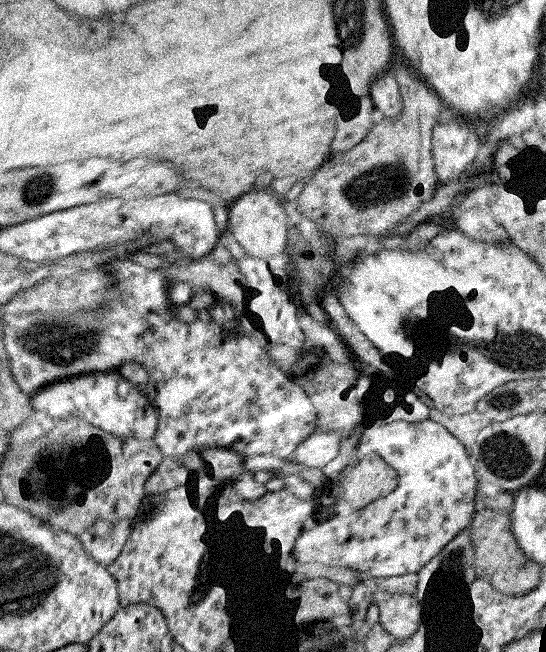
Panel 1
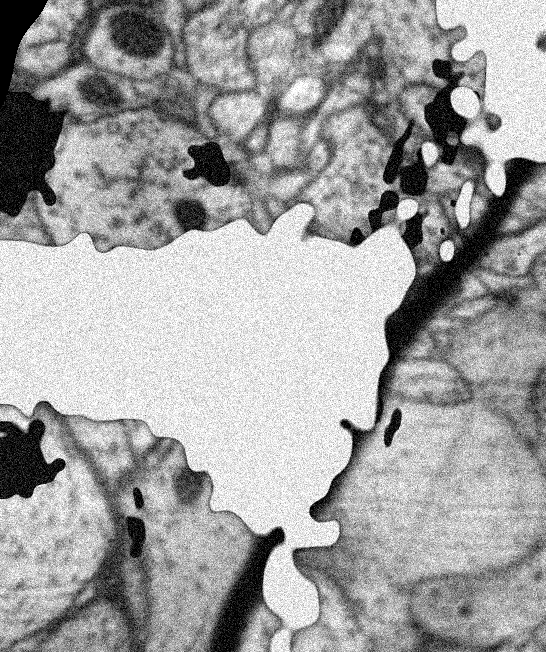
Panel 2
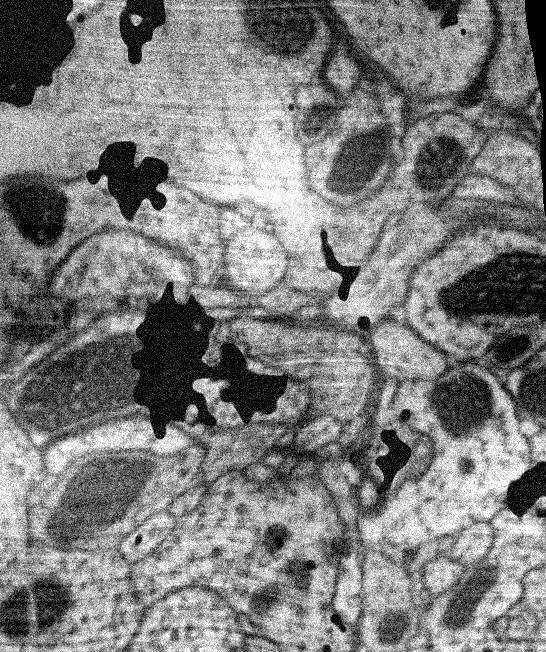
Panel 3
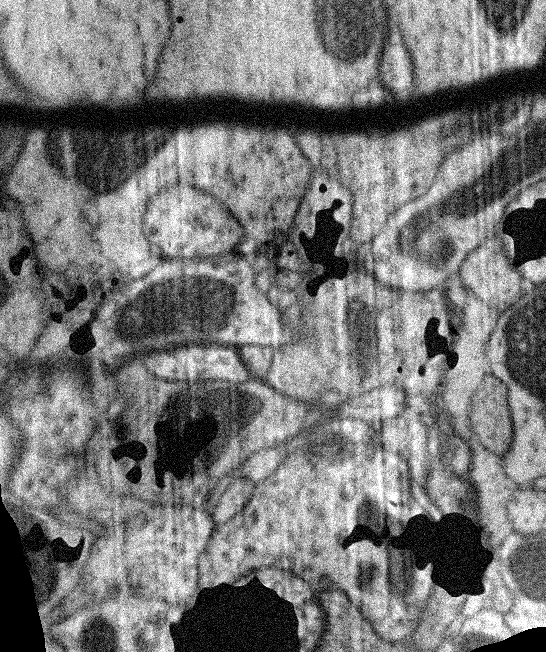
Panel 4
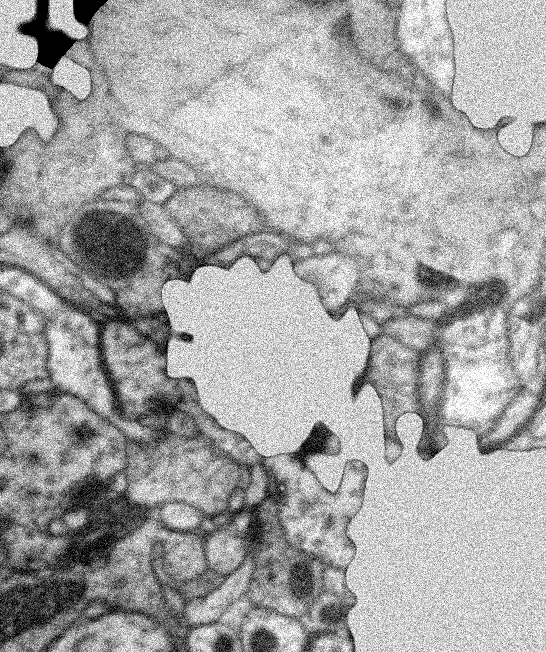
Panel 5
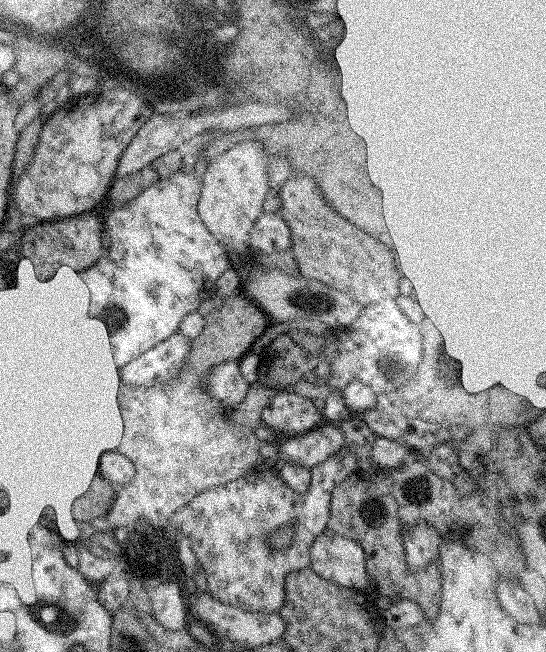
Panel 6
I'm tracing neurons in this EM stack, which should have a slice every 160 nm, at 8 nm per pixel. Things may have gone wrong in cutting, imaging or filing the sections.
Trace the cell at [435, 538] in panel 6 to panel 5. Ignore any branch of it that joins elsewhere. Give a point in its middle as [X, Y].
[75, 368]

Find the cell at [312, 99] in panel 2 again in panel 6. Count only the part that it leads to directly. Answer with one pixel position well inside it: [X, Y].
[116, 469]

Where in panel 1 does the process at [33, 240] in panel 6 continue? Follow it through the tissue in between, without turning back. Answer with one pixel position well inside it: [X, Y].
[362, 192]

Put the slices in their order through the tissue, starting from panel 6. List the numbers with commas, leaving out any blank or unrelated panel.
6, 5, 2, 1, 3, 4

